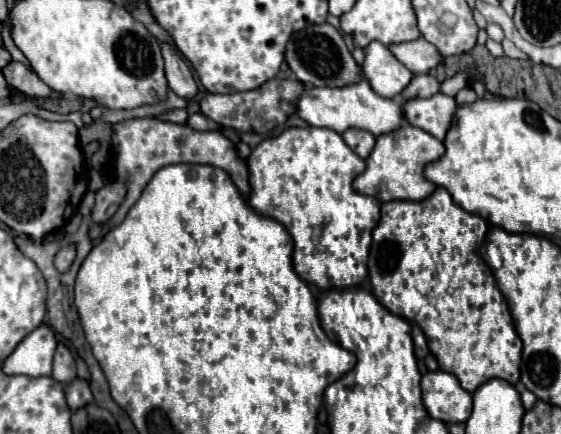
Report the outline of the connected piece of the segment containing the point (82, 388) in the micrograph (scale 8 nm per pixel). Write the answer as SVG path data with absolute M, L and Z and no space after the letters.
M75 378L73 382L65 384L65 398L67 398L67 404L69 404L71 410L83 408L85 404L93 402L89 384L87 384L83 378Z

